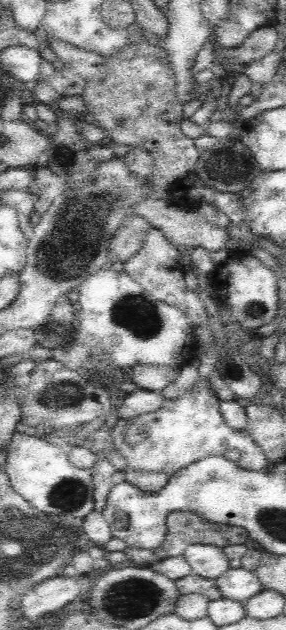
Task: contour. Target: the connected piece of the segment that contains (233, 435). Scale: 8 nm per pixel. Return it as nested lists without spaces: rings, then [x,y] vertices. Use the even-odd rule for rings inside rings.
[[[214,344],[198,359],[200,379],[195,386],[180,392],[173,400],[166,399],[159,410],[119,419],[111,428],[113,448],[124,457],[127,468],[163,472],[169,477],[185,466],[212,455],[226,456],[246,470],[262,470],[269,465],[264,451],[252,441],[250,434],[245,430],[229,428],[219,411],[220,400],[213,392],[209,379],[218,364],[220,350],[220,346]],[[130,426],[142,426],[146,432],[145,440],[138,444],[126,442],[124,436]]]

